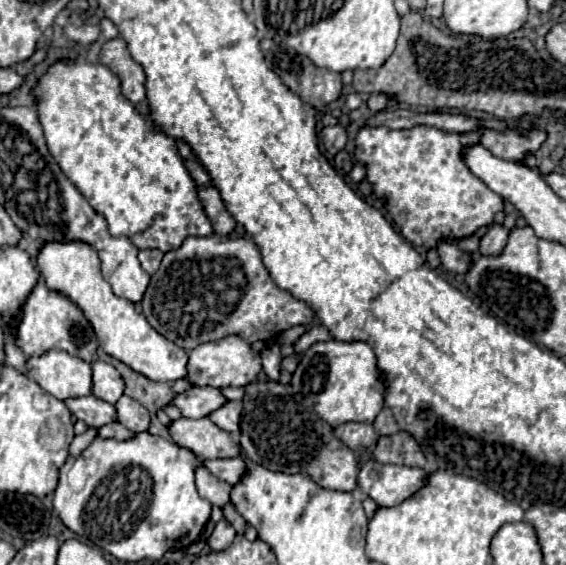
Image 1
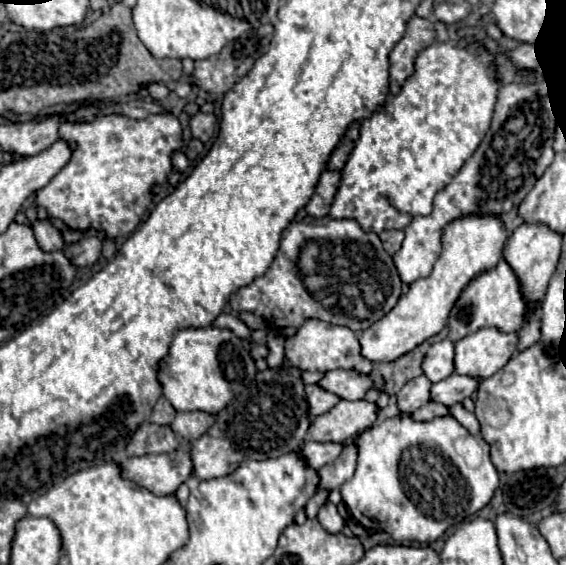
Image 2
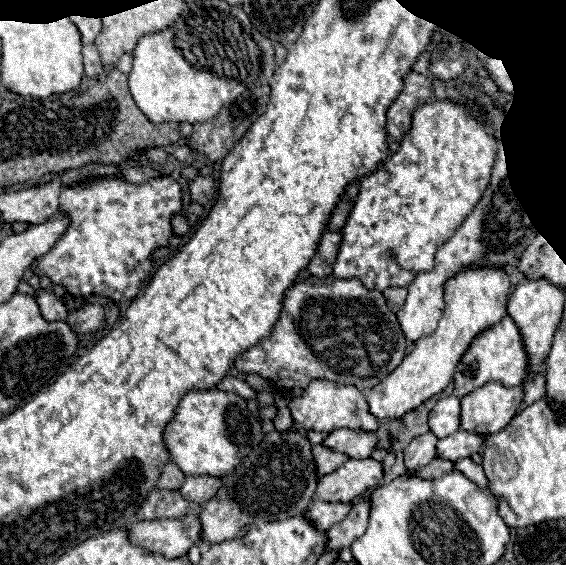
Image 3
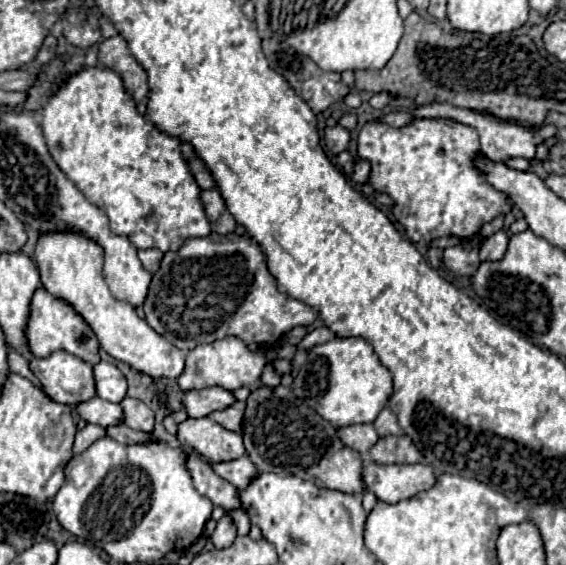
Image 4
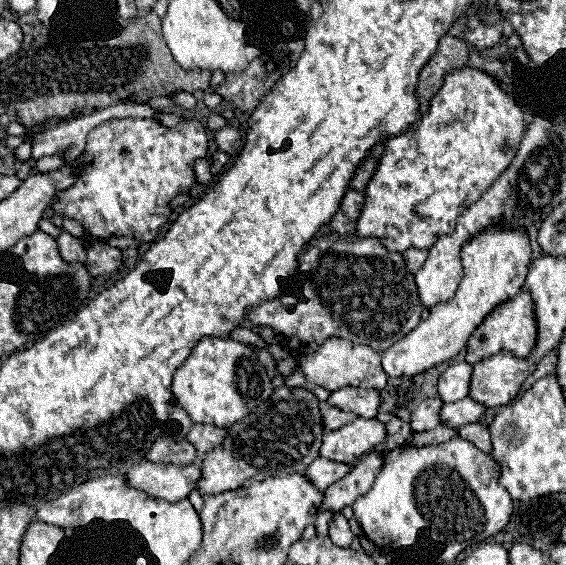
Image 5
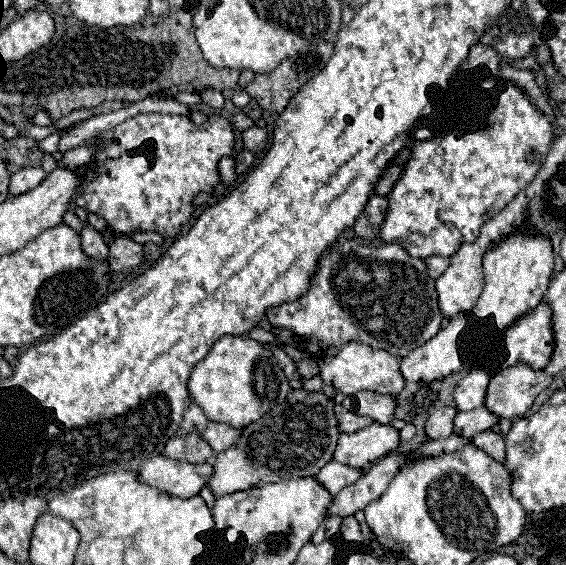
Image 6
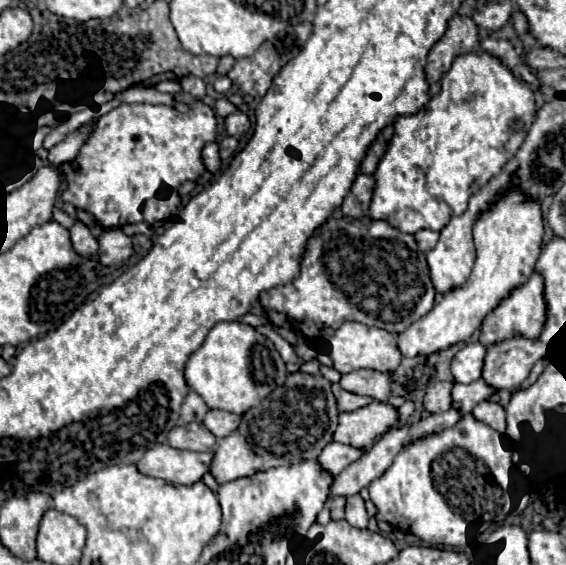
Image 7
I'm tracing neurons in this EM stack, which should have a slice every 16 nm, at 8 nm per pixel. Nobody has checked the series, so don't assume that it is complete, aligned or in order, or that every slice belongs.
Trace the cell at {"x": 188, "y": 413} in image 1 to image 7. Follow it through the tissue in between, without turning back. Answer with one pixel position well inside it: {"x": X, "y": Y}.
{"x": 365, "y": 382}

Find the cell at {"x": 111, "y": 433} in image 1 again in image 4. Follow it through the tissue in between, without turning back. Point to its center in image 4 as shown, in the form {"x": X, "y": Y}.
{"x": 126, "y": 436}

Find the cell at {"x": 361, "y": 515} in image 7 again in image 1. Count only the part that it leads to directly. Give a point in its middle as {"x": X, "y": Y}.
{"x": 222, "y": 536}

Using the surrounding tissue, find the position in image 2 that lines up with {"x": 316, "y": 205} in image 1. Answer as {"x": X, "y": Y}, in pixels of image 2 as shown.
{"x": 224, "y": 192}

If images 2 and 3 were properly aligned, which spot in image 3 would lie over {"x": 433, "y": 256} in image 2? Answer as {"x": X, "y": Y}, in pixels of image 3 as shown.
{"x": 437, "y": 312}

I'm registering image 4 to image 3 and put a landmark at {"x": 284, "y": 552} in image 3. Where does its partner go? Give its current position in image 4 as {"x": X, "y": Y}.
{"x": 278, "y": 506}

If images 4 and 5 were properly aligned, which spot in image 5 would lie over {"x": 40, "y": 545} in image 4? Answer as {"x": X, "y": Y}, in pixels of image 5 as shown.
{"x": 525, "y": 545}

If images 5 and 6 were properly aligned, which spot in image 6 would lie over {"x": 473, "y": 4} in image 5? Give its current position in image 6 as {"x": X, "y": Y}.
{"x": 505, "y": 14}

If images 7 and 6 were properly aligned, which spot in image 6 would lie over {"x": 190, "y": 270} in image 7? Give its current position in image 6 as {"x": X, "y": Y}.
{"x": 198, "y": 282}

